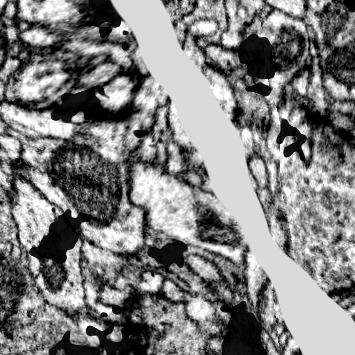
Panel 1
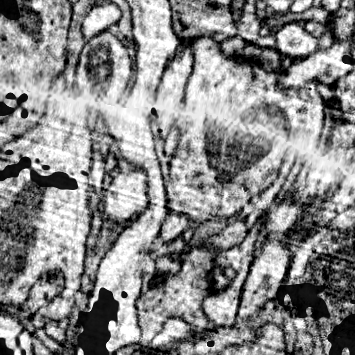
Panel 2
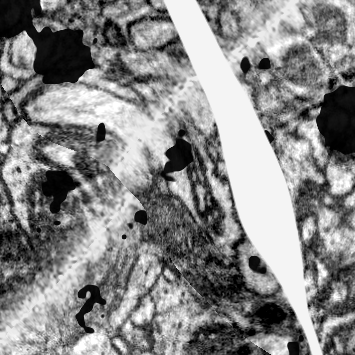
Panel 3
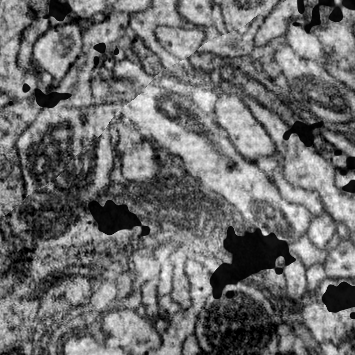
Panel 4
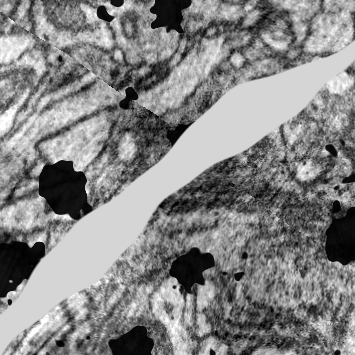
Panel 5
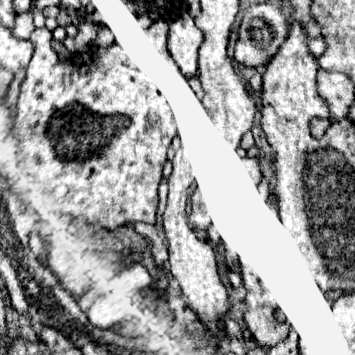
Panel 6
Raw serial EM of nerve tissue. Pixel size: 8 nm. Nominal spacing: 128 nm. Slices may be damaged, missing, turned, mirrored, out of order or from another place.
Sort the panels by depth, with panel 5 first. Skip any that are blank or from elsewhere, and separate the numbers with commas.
5, 4, 3, 1, 2, 6

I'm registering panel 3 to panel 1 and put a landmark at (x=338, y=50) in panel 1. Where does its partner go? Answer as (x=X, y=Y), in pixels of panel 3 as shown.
(x=341, y=54)

